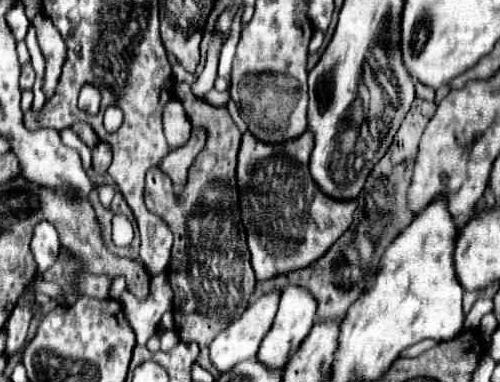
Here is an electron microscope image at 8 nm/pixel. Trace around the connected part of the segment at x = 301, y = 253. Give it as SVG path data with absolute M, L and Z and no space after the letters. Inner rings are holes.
M249 131L243 135L237 163L237 185L241 219L247 227L247 243L257 281L267 281L277 275L311 265L353 223L357 201L331 199L323 195L311 179L307 171L311 147L311 131L281 145L263 143Z

